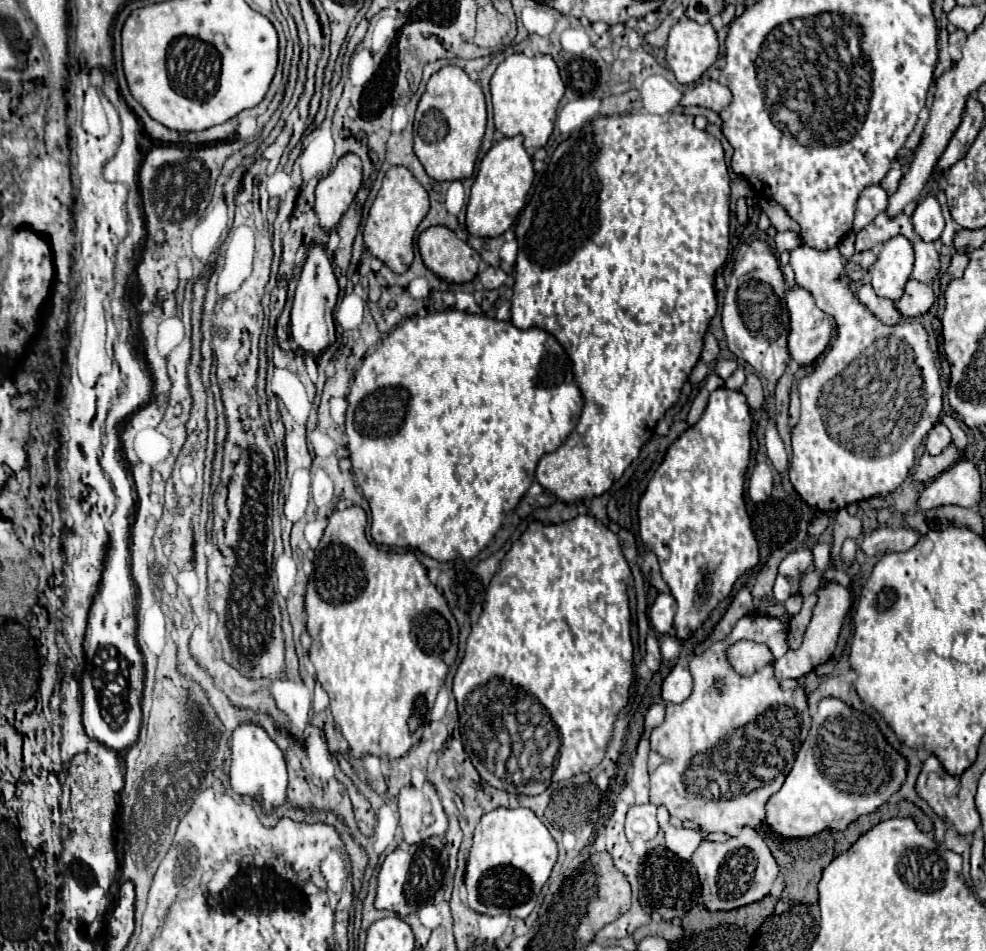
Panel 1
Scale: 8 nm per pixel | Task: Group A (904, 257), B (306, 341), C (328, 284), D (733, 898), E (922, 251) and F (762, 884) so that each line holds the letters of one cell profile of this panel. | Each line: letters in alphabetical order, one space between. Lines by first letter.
A
B C
D F
E

